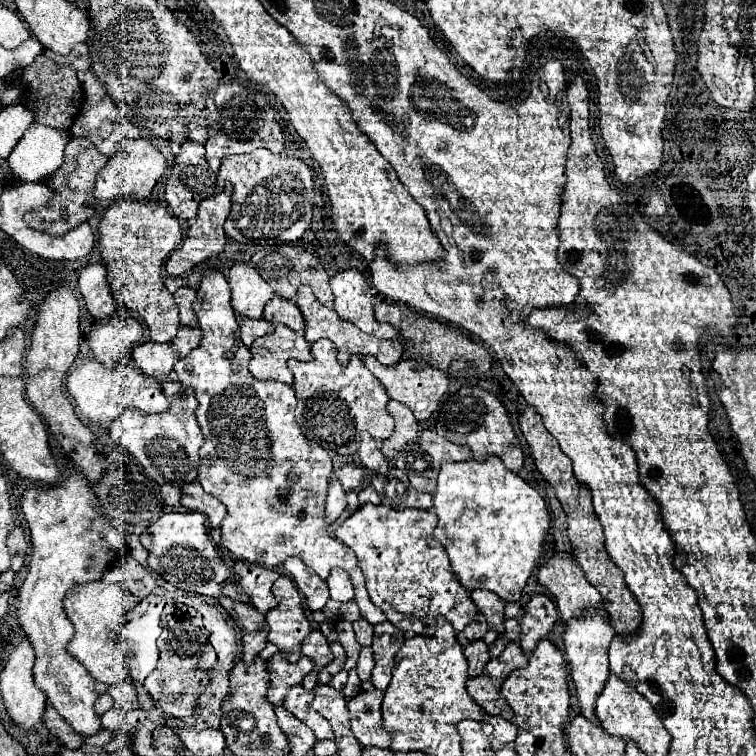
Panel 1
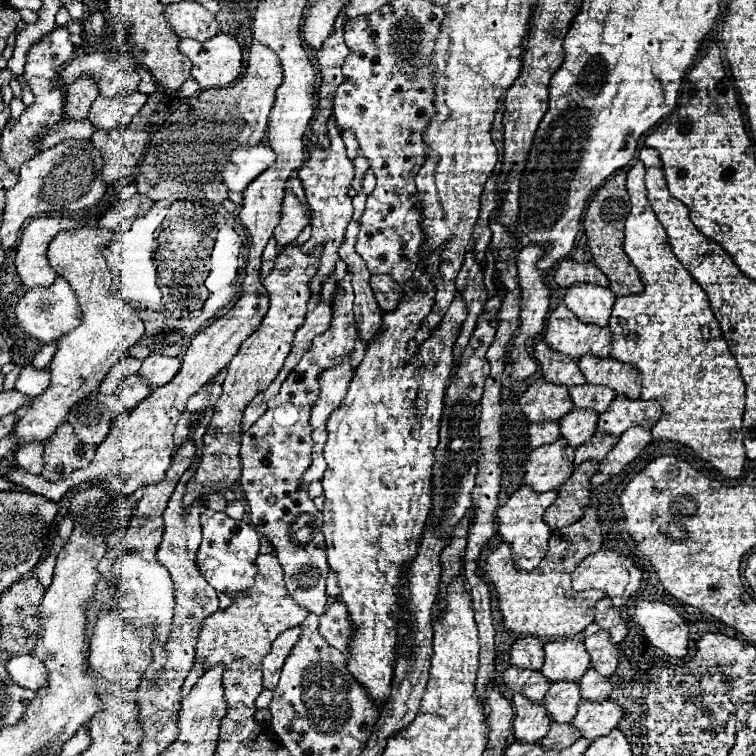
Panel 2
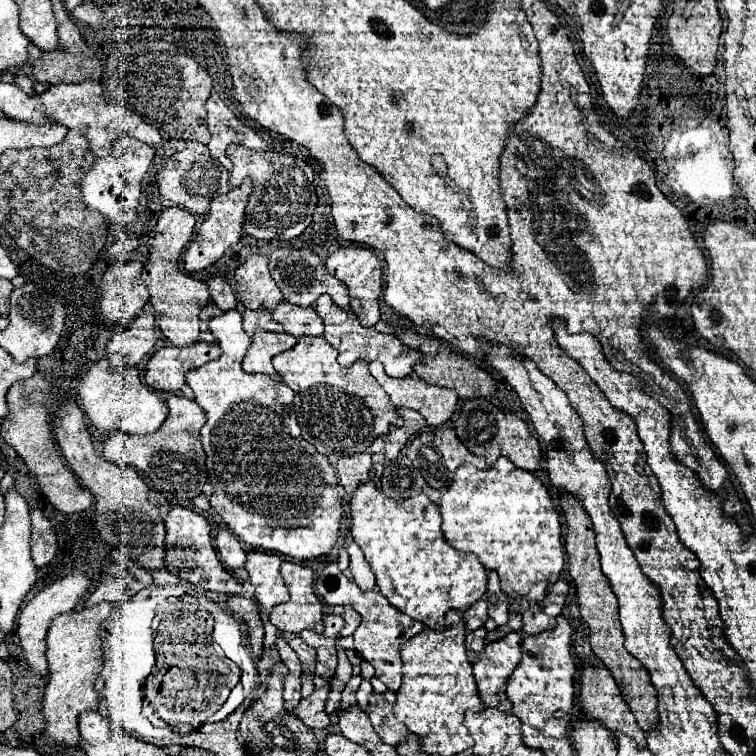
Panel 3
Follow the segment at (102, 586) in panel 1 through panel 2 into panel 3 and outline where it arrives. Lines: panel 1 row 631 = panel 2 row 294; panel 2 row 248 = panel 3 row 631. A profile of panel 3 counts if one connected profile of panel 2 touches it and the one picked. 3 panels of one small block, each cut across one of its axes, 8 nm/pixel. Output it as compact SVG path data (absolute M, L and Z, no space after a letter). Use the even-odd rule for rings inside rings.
M102 602L94 608L80 608L56 616L48 630L48 664L50 676L44 692L44 716L48 722L46 738L52 744L60 746L76 746L80 742L78 734L78 716L84 710L96 710L100 702L100 694L94 690L94 682L104 668L104 652L102 652L102 636L98 634L104 620L110 618L114 604Z

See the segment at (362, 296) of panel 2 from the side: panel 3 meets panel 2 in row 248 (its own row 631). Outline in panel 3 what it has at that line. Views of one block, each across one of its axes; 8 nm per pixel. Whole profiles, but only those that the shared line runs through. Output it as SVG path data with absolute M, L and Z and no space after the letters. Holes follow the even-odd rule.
M334 606L332 612L338 614L338 616L342 616L344 622L346 622L344 628L340 630L340 636L352 636L354 630L358 628L358 624L362 622L362 618L358 616L358 612L354 608L350 608L350 606Z

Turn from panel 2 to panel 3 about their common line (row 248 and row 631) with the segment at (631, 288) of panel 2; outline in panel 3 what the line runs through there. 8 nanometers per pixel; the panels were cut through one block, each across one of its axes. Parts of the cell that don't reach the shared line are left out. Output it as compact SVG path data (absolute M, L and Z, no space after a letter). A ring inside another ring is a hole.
M562 492L560 494L560 508L566 518L566 554L568 554L568 570L576 586L576 596L580 604L580 614L584 622L590 626L590 644L594 654L608 666L614 680L618 682L622 690L622 698L628 702L632 714L638 720L638 726L648 732L656 728L658 724L658 712L656 712L656 688L650 684L650 676L640 660L636 660L626 648L624 648L624 632L622 624L618 620L618 600L608 584L608 578L600 570L600 556L594 540L594 526L584 510L582 502L576 500L572 494Z

